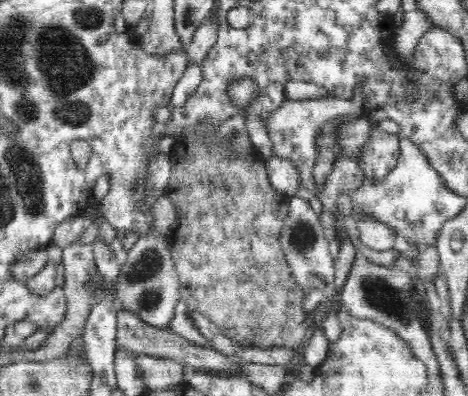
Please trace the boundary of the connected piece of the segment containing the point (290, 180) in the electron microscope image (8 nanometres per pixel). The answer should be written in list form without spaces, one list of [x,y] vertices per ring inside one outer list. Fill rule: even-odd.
[[[274,156],[266,162],[270,185],[278,192],[286,193],[289,197],[296,196],[300,186],[300,171],[290,160]]]

